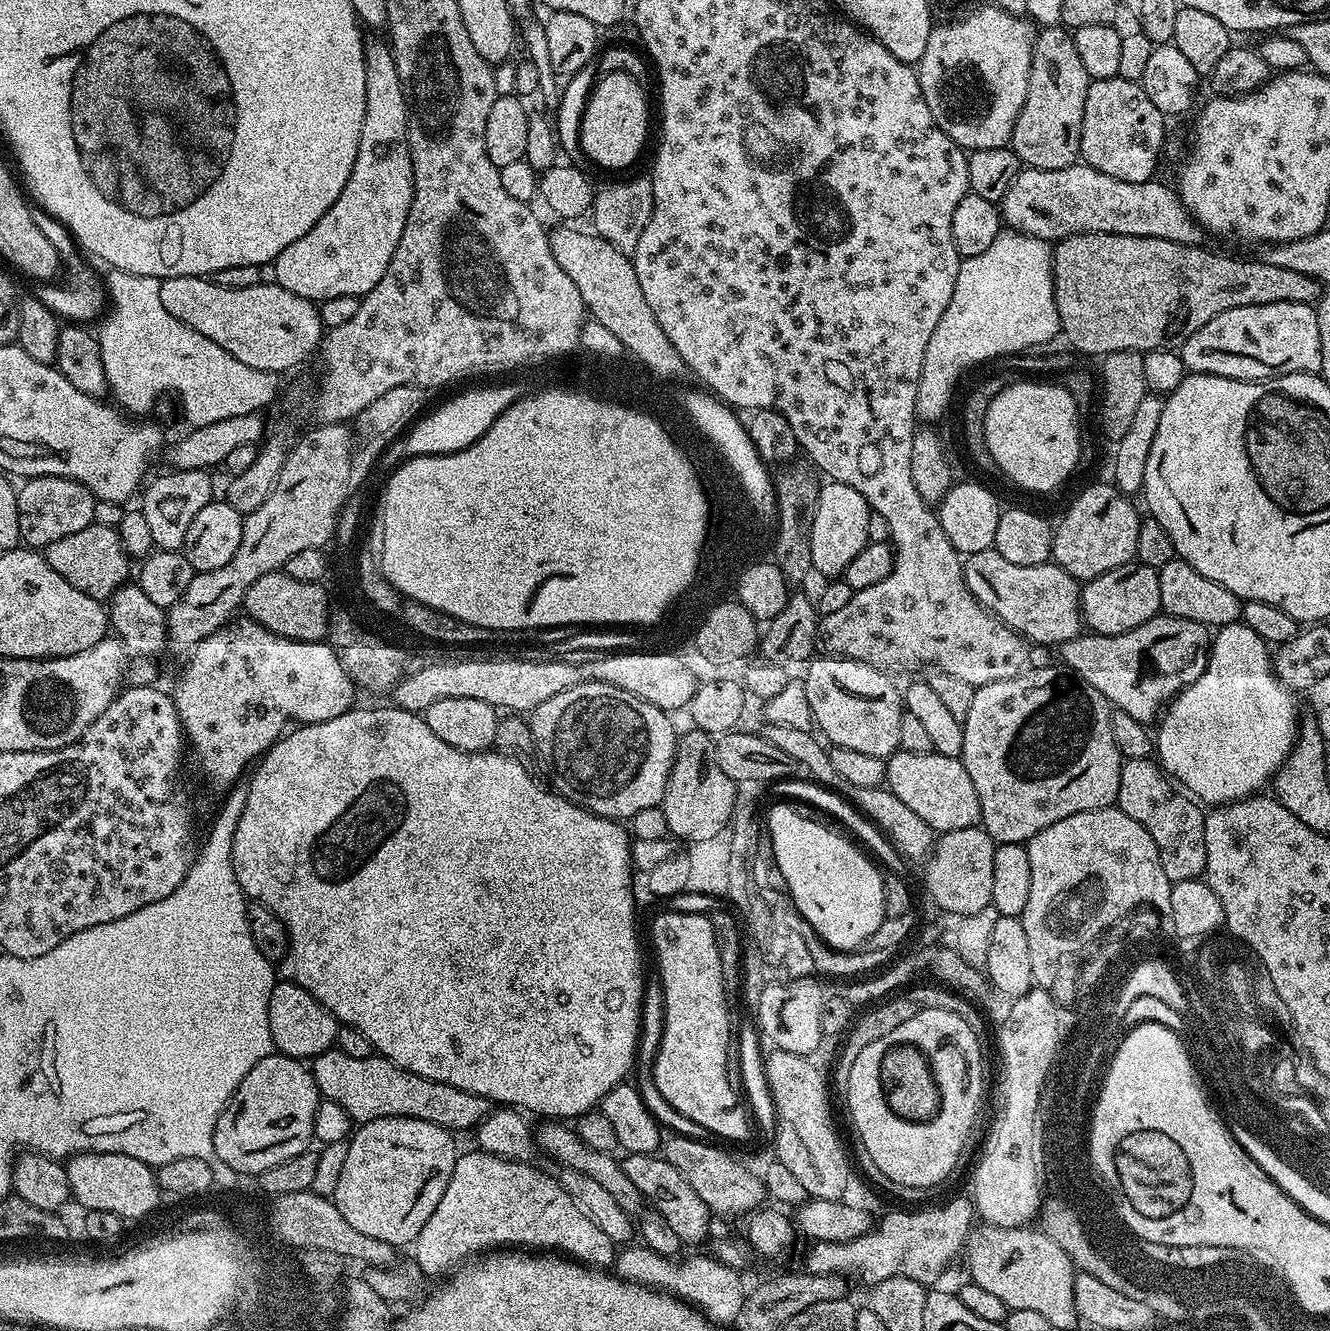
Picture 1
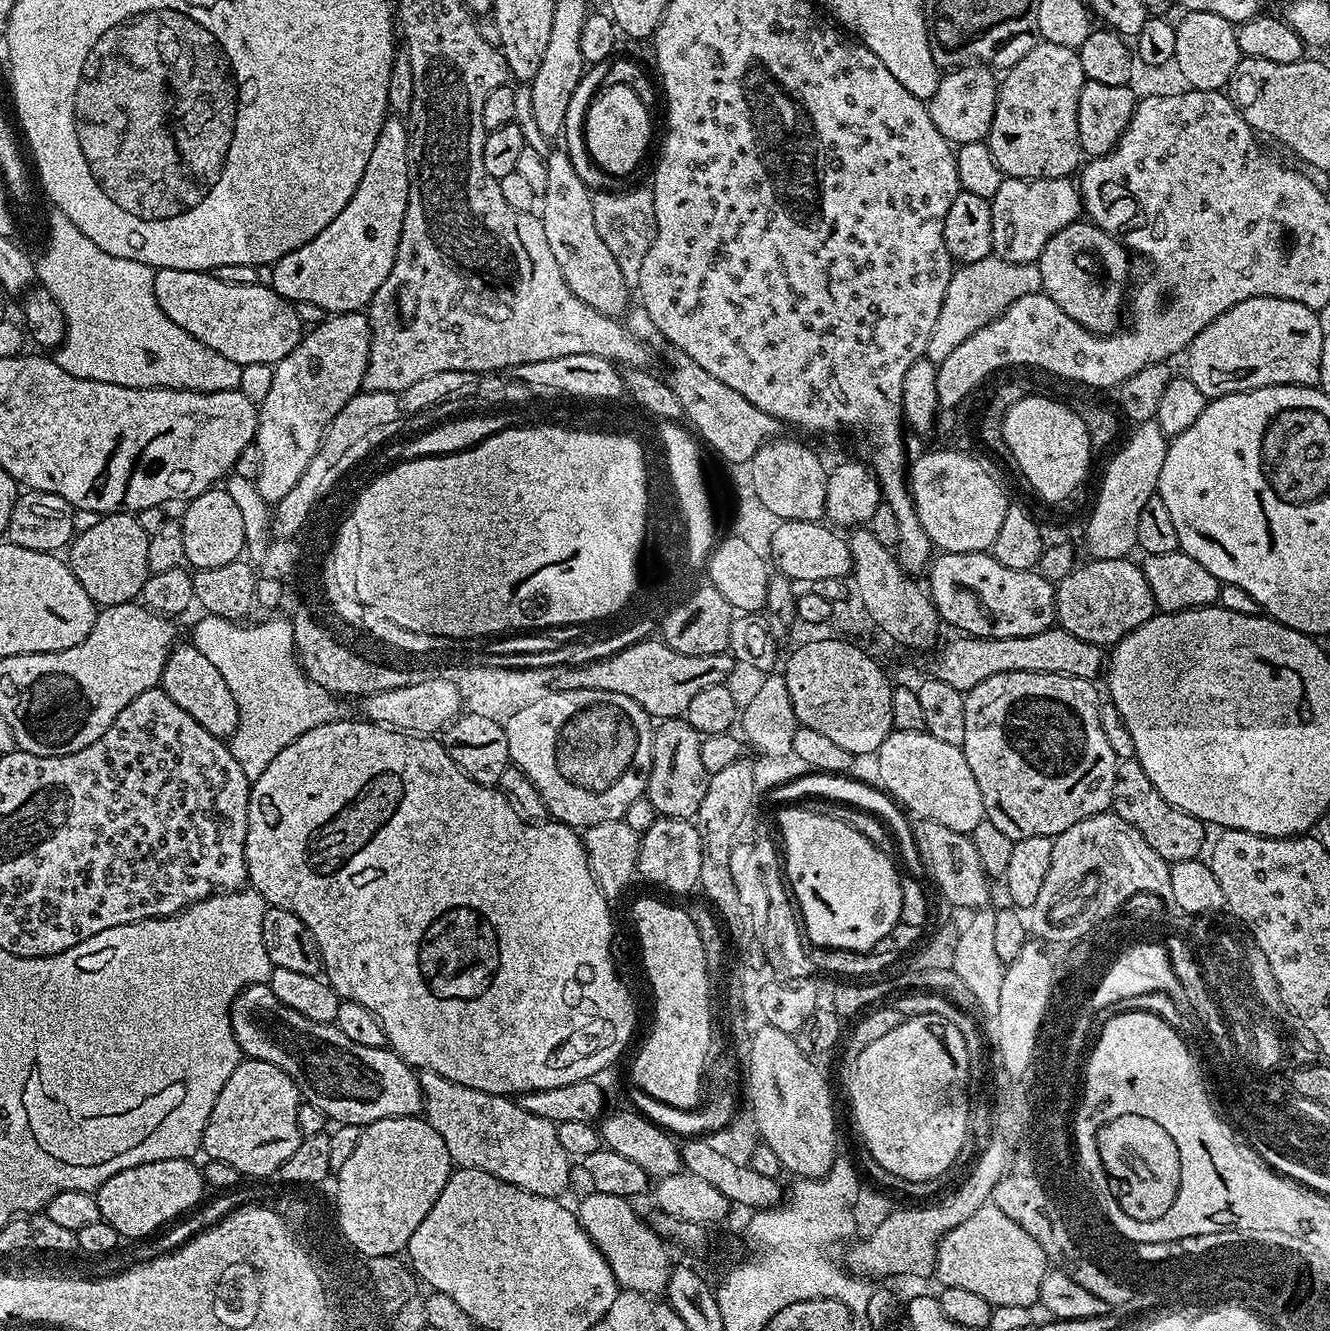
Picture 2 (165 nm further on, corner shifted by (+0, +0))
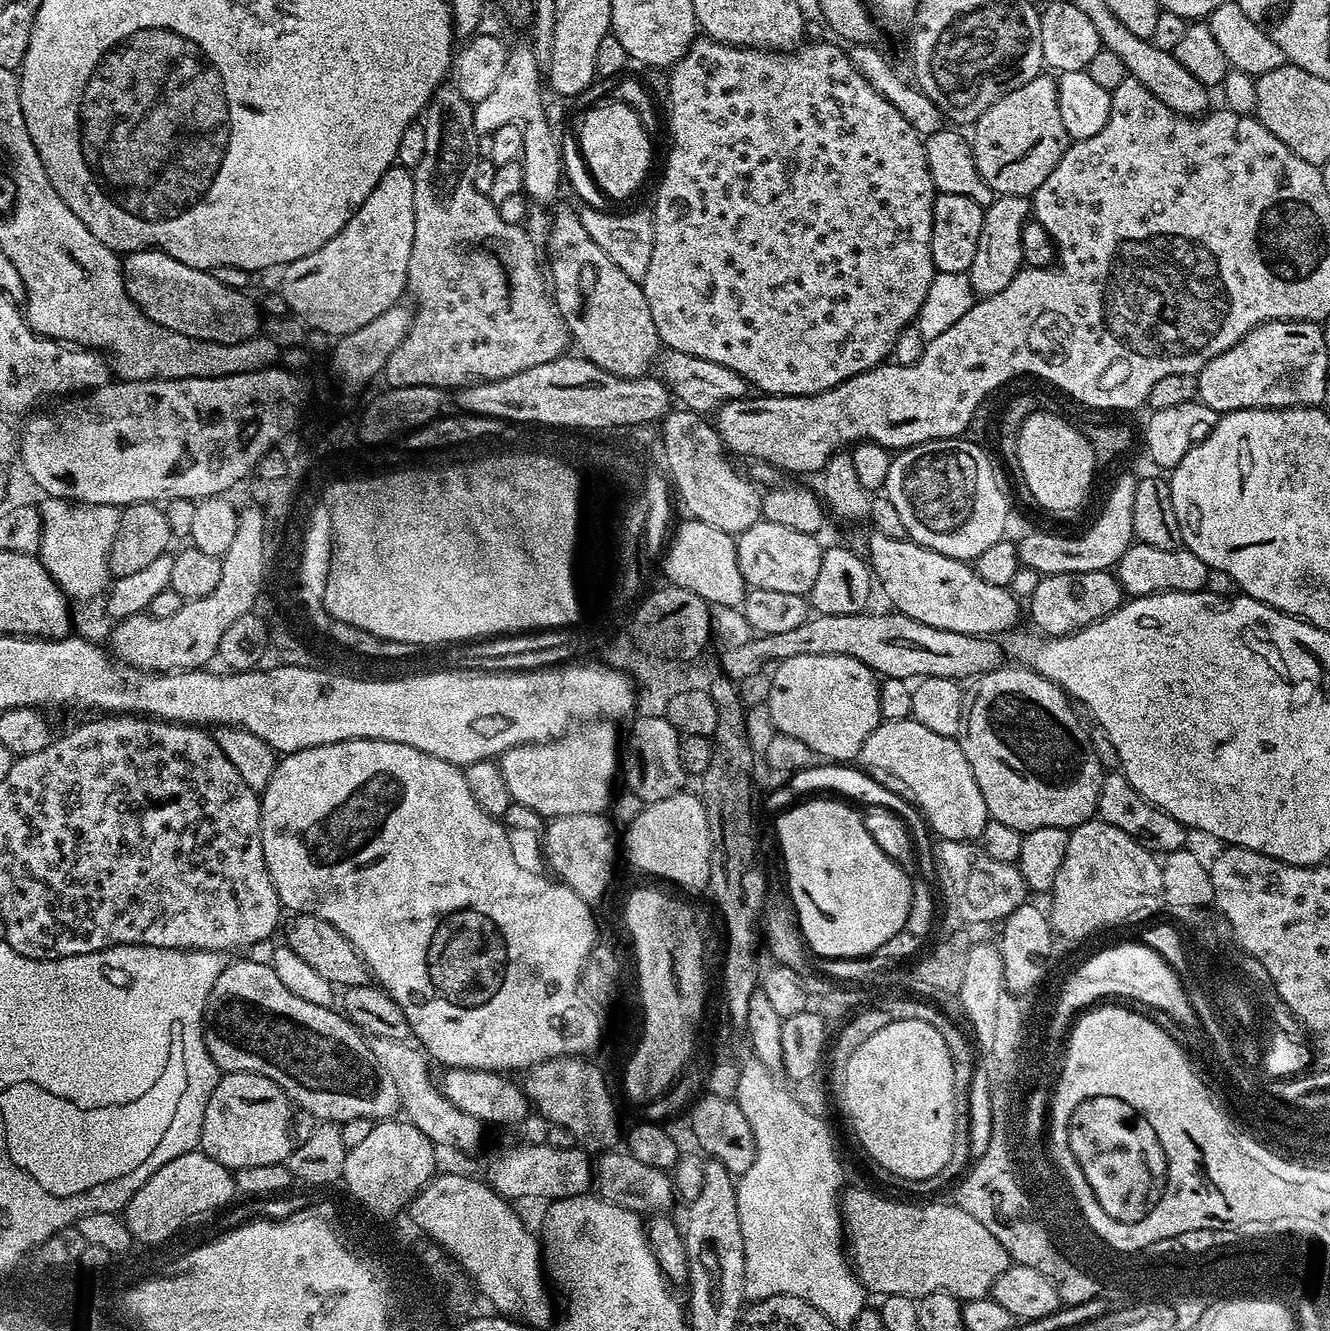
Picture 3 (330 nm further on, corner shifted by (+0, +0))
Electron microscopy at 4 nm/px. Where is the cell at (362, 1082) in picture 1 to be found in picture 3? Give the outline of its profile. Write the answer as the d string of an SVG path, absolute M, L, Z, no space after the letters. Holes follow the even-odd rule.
M250 958L236 960L233 964L232 961L225 963L222 974L218 974L218 978L210 990L208 1005L204 1008L204 1045L208 1048L210 1058L216 1063L216 1067L220 1069L221 1073L253 1072L262 1074L273 1080L288 1095L289 1101L295 1107L297 1104L298 1107L305 1108L310 1115L317 1116L315 1119L320 1122L343 1122L350 1118L360 1117L368 1117L373 1122L379 1122L395 1117L401 1111L397 1087L394 1086L392 1077L378 1064L378 1059L374 1058L368 1043L369 1041L365 1039L360 1029L351 1024L348 1017L337 1011L335 1007L314 1006L313 1003L298 998L291 990L286 990L286 986L282 986L282 982L278 978L278 974L274 974L271 964L254 962Z

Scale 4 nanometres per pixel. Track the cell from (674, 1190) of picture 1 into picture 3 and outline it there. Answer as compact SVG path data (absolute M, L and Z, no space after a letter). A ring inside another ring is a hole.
M547 1142L512 1144L509 1148L498 1149L489 1158L482 1176L498 1195L509 1202L517 1202L516 1200L551 1202L571 1196L583 1196L593 1187L594 1164L588 1159L589 1153L579 1146L555 1148Z

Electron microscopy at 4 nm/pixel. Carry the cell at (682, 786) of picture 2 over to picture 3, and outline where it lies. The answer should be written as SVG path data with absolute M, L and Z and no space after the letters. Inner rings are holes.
M637 715L628 732L628 745L622 748L622 780L629 793L637 795L645 804L653 804L662 798L670 798L681 791L683 780L686 780L684 768L680 765L681 733L668 721L667 715L662 717L642 717Z

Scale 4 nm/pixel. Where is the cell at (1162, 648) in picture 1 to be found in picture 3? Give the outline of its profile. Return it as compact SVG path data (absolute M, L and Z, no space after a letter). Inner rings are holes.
M895 610L872 611L825 616L812 614L794 630L765 636L756 634L750 642L742 642L742 646L725 647L720 656L723 675L733 682L741 682L754 671L786 658L798 658L798 654L838 654L858 658L881 677L902 678L909 682L925 676L951 680L960 680L964 676L979 678L1005 663L1006 652L999 639L938 630Z

